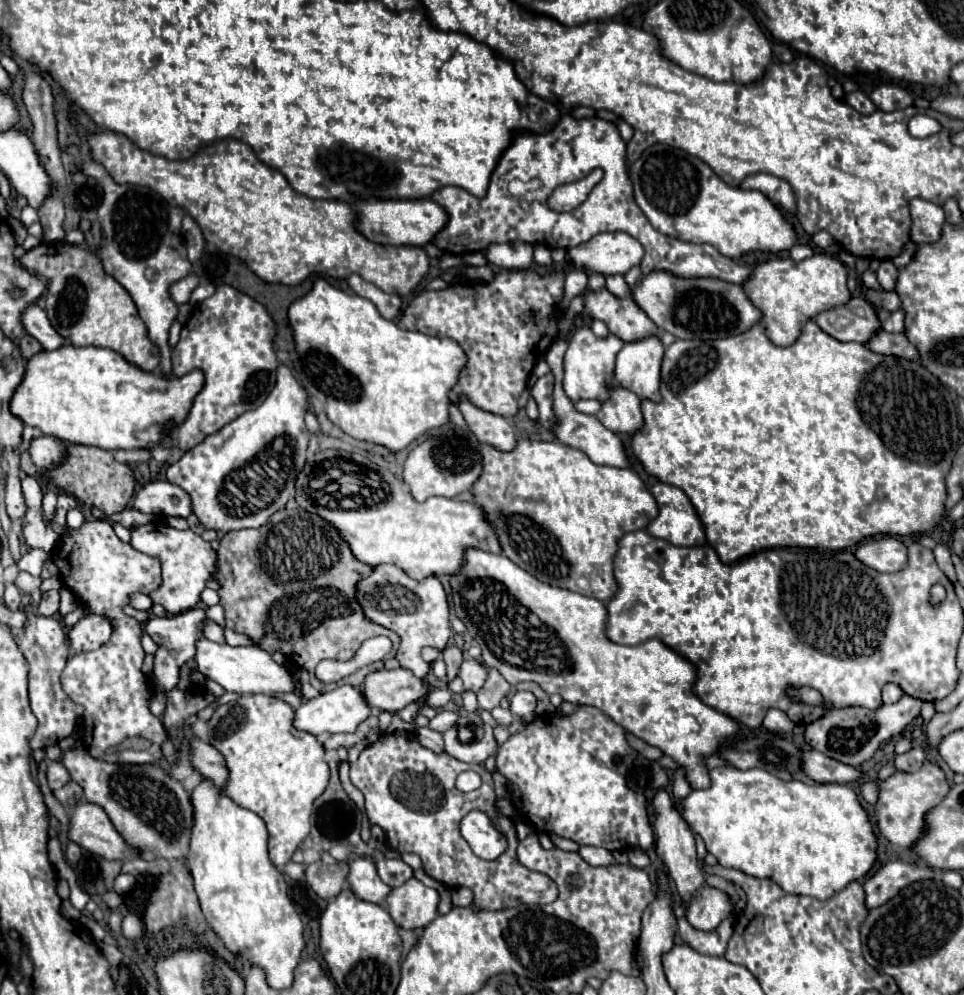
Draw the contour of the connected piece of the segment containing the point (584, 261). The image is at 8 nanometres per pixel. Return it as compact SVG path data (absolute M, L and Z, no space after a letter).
M604 232L570 248L568 254L578 270L610 276L626 274L630 268L638 266L644 256L644 248L630 234Z

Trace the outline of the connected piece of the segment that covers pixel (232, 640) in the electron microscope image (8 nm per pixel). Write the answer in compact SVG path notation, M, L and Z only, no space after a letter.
M224 628L224 636L226 636L226 642L228 642L230 646L248 646L248 644L254 644L248 636L238 634L238 632L230 630L230 628Z

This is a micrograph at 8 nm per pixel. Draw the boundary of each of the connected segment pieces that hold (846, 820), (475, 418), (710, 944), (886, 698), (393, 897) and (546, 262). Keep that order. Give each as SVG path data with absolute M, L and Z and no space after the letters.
M734 766L714 768L710 772L710 788L692 790L682 800L682 816L706 842L706 850L718 858L724 868L740 870L754 878L774 878L788 894L804 894L820 900L844 890L848 882L864 878L876 862L878 840L868 812L862 808L856 792L844 784L802 784L784 782L774 774L752 768L736 770Z
M462 400L458 404L458 410L462 412L468 428L476 434L476 438L482 444L490 444L500 452L508 452L508 450L516 448L514 426L506 418L484 412L484 410L472 406L468 400Z
M680 918L678 920L678 936L682 942L692 946L700 954L724 956L726 944L732 936L732 918L726 918L724 922L720 922L720 926L712 932L700 932L700 930L692 928L684 918Z
M886 684L884 690L882 690L882 702L884 702L884 704L898 702L902 696L904 696L904 692L902 692L902 688L896 686L896 684Z
M410 878L406 884L392 888L386 898L386 910L400 928L414 930L424 928L438 916L438 902L440 896L434 888Z
M536 246L536 248L534 248L534 260L536 260L538 266L546 266L546 268L550 268L550 266L552 266L550 248L546 248L546 246Z

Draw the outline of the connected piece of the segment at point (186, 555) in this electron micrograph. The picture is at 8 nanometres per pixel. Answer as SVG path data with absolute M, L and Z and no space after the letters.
M150 522L132 530L130 544L142 554L156 556L162 560L162 586L150 594L154 604L164 606L168 614L180 614L190 610L200 602L200 592L206 588L206 582L216 576L216 550L210 542L192 530L176 530L164 522Z

